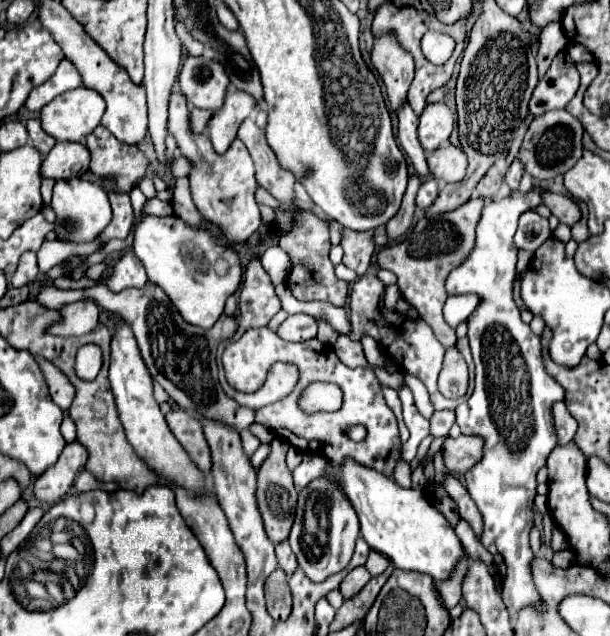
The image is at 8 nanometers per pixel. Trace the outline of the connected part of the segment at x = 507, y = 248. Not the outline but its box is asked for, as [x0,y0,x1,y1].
[446,192,564,620]

